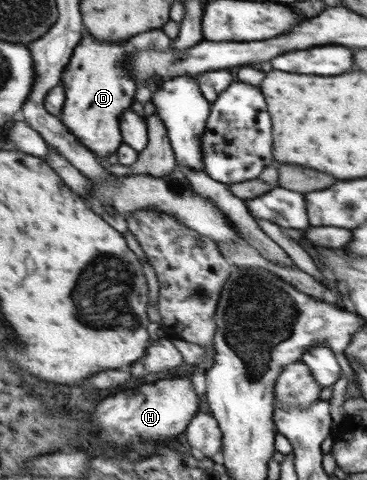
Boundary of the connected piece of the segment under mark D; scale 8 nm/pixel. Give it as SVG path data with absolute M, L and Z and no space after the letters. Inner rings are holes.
M85 33L62 75L62 85L68 97L62 121L88 149L105 158L116 154L124 143L122 117L127 109L131 109L138 89L138 82L127 68L127 61L129 52L126 47L104 45L90 33Z

